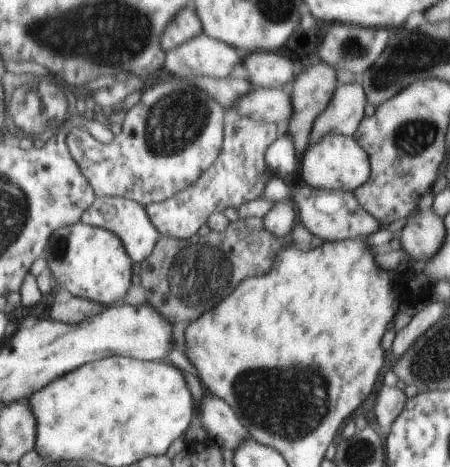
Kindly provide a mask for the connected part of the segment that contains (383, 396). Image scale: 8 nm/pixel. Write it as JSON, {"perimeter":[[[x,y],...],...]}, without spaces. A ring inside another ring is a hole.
{"perimeter":[[[382,385],[375,395],[375,403],[373,403],[373,417],[375,423],[379,425],[379,433],[389,433],[389,427],[397,415],[403,411],[406,397],[397,387],[386,387]]]}

